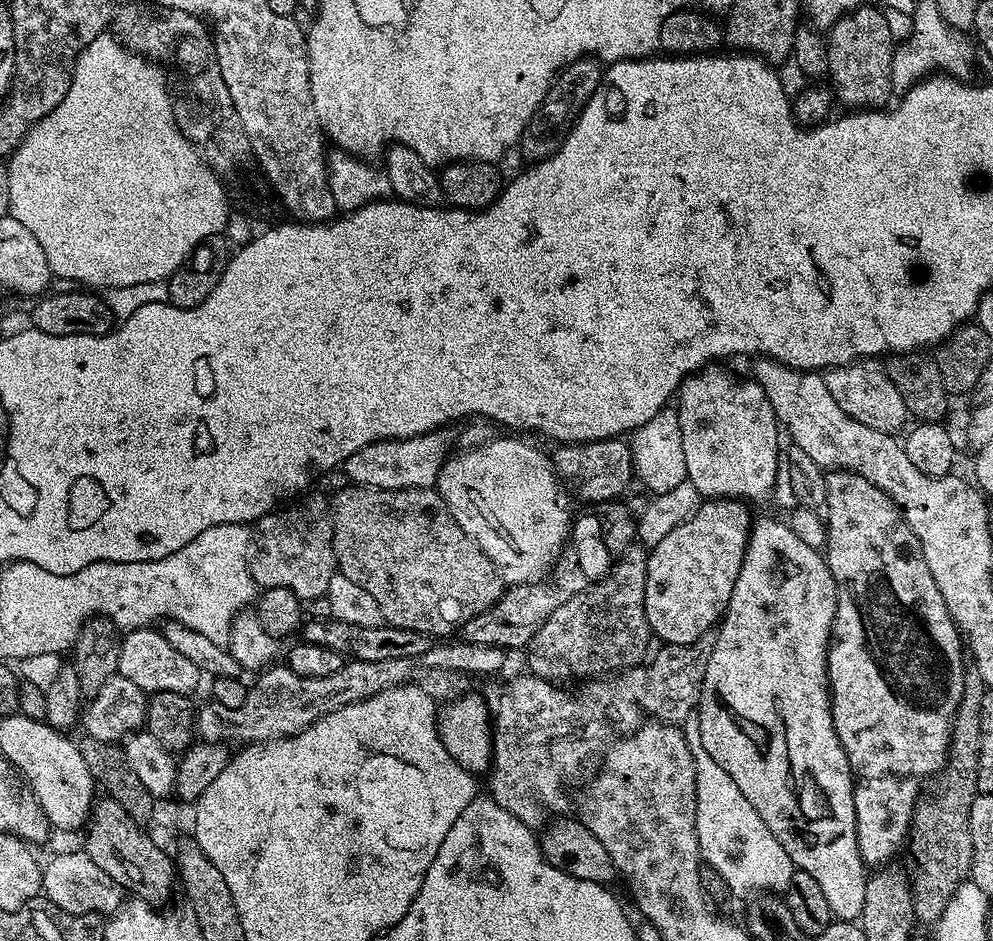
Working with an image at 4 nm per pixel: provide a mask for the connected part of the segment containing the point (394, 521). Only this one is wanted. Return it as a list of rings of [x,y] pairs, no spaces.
[[[349,486],[331,497],[330,511],[336,567],[382,606],[385,625],[444,638],[447,632],[455,633],[467,620],[494,607],[506,589],[498,569],[480,545],[464,533],[458,522],[454,522],[435,487],[382,489]]]

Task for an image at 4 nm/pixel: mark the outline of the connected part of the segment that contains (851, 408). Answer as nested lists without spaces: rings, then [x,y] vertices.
[[[865,358],[855,360],[852,364],[840,364],[827,369],[823,378],[834,402],[838,402],[845,414],[862,426],[893,434],[899,433],[900,427],[905,427],[904,420],[909,419],[908,408],[902,402],[902,394],[898,394],[898,386],[890,382],[887,367],[879,359]]]

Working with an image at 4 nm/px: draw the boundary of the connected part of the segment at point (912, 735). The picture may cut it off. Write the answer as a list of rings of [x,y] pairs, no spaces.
[[[832,470],[826,477],[826,559],[836,583],[836,613],[832,638],[828,641],[828,658],[832,662],[848,660],[844,664],[848,671],[845,684],[836,670],[828,674],[832,717],[852,771],[860,856],[865,865],[884,866],[895,861],[892,859],[899,854],[900,847],[903,844],[905,847],[924,779],[944,771],[948,742],[952,739],[952,719],[964,693],[966,660],[961,657],[964,652],[960,630],[952,621],[942,590],[938,590],[938,582],[930,574],[930,566],[926,566],[914,530],[910,530],[896,503],[878,486],[853,472]]]

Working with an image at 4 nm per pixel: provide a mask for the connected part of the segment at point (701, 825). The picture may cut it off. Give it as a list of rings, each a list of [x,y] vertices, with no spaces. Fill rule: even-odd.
[[[689,718],[683,721],[684,737],[688,739],[690,750],[694,754],[696,771],[696,833],[700,858],[708,864],[715,875],[721,876],[728,884],[729,893],[748,892],[747,894],[780,894],[785,891],[791,880],[794,865],[790,854],[782,850],[782,842],[770,834],[766,822],[746,802],[746,794],[738,790],[738,782],[706,754],[702,746],[699,719]]]

